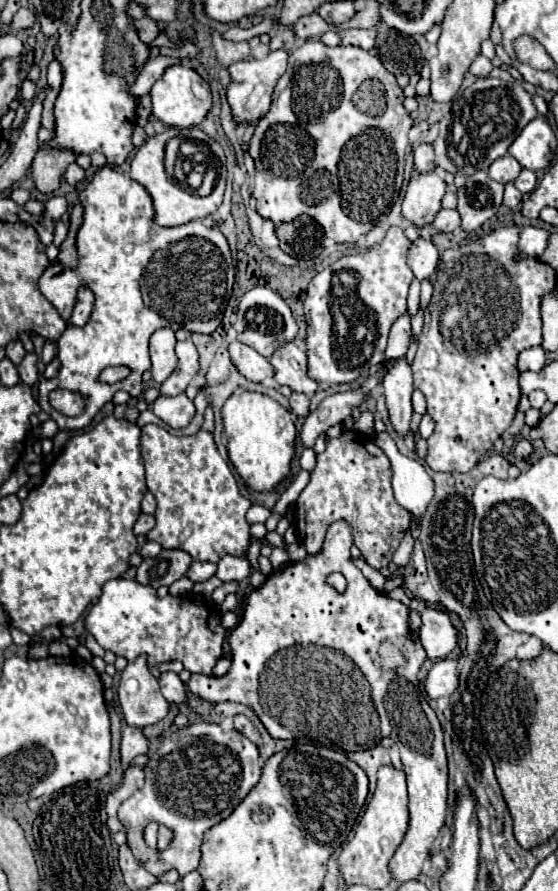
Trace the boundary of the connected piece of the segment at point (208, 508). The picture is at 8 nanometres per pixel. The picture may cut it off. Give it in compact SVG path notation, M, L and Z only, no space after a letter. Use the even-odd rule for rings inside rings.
M145 424L141 428L141 458L145 464L145 478L149 492L157 498L155 528L147 534L147 540L159 542L163 548L181 548L193 556L193 560L219 562L223 556L245 556L247 548L255 542L251 528L245 520L245 512L251 506L247 498L241 496L237 482L231 474L229 464L221 458L211 432L199 430L193 436L171 436L165 428L155 424Z

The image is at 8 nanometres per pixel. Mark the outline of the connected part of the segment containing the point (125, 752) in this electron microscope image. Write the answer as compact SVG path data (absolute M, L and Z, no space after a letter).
M125 726L123 728L123 740L121 740L121 762L123 762L123 766L127 768L135 756L147 754L147 750L149 750L149 742L147 742L145 734L141 732L141 728Z

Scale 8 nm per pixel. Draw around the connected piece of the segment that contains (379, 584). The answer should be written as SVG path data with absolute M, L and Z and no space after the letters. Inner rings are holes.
M353 558L353 564L363 572L363 576L369 580L369 584L377 590L377 592L383 592L383 586L385 586L385 576L377 570L373 570L363 558Z

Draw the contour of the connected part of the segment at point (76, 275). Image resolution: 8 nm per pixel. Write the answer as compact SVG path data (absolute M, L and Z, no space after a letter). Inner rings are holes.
M99 168L87 184L87 188L79 194L79 200L85 208L83 224L77 234L77 254L79 254L79 266L77 268L67 268L53 264L49 266L41 280L39 280L39 290L43 296L59 310L63 320L71 318L73 306L75 306L75 296L77 288L81 284L89 284L89 288L95 294L95 306L91 312L91 318L85 326L73 326L69 324L67 330L61 334L57 340L57 356L61 360L61 368L55 378L51 380L41 380L39 382L39 406L51 414L51 418L57 422L61 430L81 430L89 426L93 416L107 404L111 402L113 394L117 390L125 390L131 396L139 396L143 390L141 374L151 368L149 360L149 336L159 330L159 328L171 328L177 332L179 328L185 328L189 332L201 332L201 334L211 334L215 328L221 324L225 306L231 296L231 288L235 282L235 268L229 252L229 244L225 236L215 230L215 228L205 228L199 220L193 220L189 224L183 224L179 228L161 228L153 220L153 202L147 190L131 180L127 174L115 172L113 168ZM107 366L129 366L133 372L127 380L109 386L97 380L103 368ZM53 390L69 390L79 394L85 400L85 410L75 416L67 418L59 410L51 408L49 404L49 394Z

